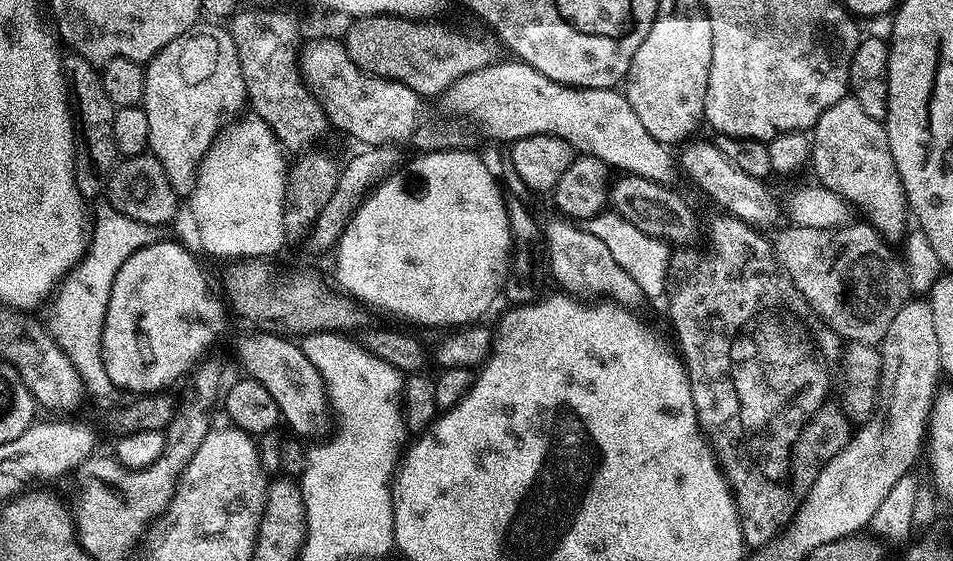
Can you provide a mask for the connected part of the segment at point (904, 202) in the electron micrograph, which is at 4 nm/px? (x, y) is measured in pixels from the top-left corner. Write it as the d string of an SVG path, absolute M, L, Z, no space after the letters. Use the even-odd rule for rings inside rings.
M851 94L842 97L838 102L834 102L834 106L830 106L822 114L822 118L818 118L816 127L810 132L810 167L816 171L816 176L821 185L829 188L834 194L844 197L849 204L859 208L866 208L868 214L867 219L873 228L889 242L897 242L904 236L904 223L910 220L908 200L904 196L904 187L900 181L900 175L896 169L894 158L890 154L890 142L888 141L888 129L883 123L874 118L870 118L870 114L866 114L866 110L862 110L862 106L858 106L858 102Z

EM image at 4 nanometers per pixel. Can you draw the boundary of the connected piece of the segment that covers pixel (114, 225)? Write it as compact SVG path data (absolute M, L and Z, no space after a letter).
M100 203L90 212L90 239L84 257L60 281L54 295L47 301L48 313L42 316L56 344L59 340L102 340L110 290L114 278L118 278L118 270L122 270L122 262L147 244L157 243L162 236L159 227L126 218L126 214L114 210L112 204Z

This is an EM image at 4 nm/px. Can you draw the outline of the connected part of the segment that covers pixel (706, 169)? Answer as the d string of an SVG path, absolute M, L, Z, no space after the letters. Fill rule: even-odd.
M689 139L679 149L681 150L680 156L678 152L679 171L681 168L720 207L717 209L723 210L727 215L736 216L753 226L774 223L780 216L780 204L776 201L775 194L764 185L765 181L740 169L729 156L718 150L718 146L711 139L696 139Z

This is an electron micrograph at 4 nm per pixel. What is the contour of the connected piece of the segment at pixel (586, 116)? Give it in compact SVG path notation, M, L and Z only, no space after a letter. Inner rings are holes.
M508 58L505 64L494 62L474 74L463 76L448 88L446 99L461 112L461 117L469 116L477 120L496 140L511 142L534 134L546 134L565 140L573 153L598 158L613 169L620 168L616 170L624 174L664 182L669 179L667 176L672 168L674 172L674 156L668 153L671 152L669 145L652 137L650 130L642 126L638 114L634 114L634 106L630 106L623 91L616 88L571 88L568 84L559 84L546 78L546 74L534 70L521 60Z

